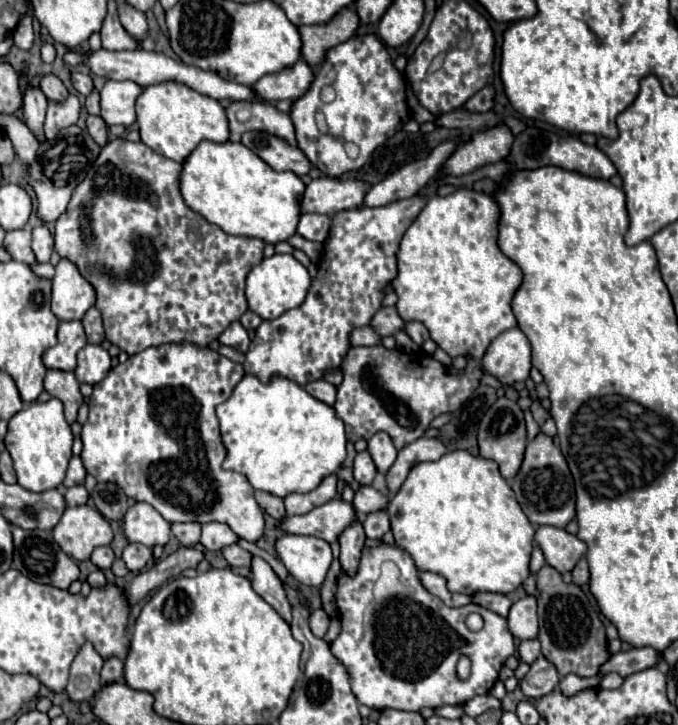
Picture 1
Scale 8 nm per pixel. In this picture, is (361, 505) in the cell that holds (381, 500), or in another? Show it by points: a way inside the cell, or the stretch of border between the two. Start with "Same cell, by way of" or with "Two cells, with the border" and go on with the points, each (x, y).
Same cell, by way of (370, 500)

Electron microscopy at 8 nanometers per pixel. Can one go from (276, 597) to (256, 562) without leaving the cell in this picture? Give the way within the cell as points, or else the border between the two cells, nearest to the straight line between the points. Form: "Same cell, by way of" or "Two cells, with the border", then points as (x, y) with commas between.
Same cell, by way of (272, 582)

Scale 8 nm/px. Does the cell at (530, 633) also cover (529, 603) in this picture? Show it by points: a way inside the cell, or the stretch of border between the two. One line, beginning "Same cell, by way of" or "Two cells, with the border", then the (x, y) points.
Same cell, by way of (525, 615)

